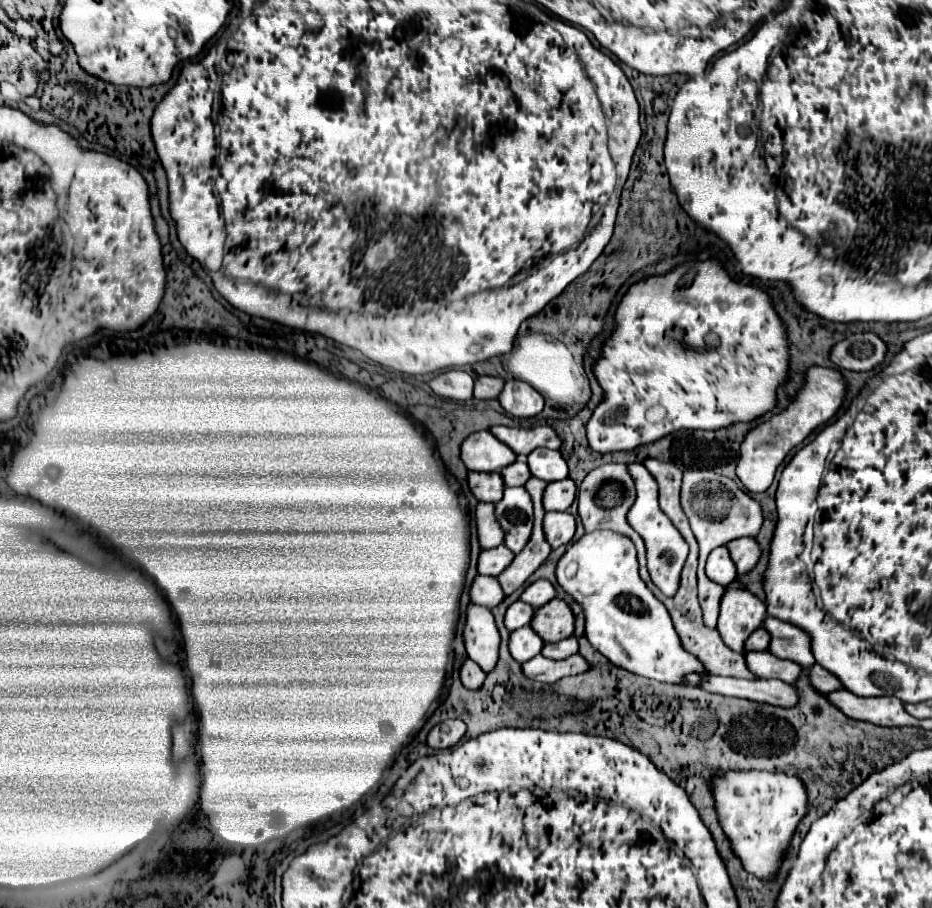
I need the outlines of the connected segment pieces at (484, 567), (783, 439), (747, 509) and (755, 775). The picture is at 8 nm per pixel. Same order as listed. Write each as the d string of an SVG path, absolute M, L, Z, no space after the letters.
M496 546L492 550L482 550L478 556L478 574L486 576L498 576L510 562L514 554L508 552L506 546Z
M812 366L806 372L806 382L802 384L802 388L790 396L790 404L778 414L764 420L762 424L748 430L748 434L744 436L740 444L740 460L736 464L736 476L740 478L744 488L748 492L764 492L772 484L776 468L782 464L786 454L794 446L798 446L814 428L828 422L836 414L836 410L844 400L844 394L846 386L840 372Z
M686 470L684 472L684 480L682 480L682 490L680 490L680 504L684 508L684 514L690 520L692 532L698 540L698 546L702 548L702 544L726 544L734 538L742 538L742 536L756 536L760 526L762 526L762 512L760 512L760 504L756 500L752 500L742 488L738 488L738 484L726 476L720 476L716 472L708 472L708 470Z
M724 772L714 780L714 798L720 826L744 868L758 878L768 878L776 870L784 848L788 848L798 822L806 814L802 782L782 772Z

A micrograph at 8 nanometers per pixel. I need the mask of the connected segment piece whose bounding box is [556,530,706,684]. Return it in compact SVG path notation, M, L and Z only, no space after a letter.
M596 530L596 532L584 534L558 560L556 582L562 586L562 590L568 596L572 596L574 602L578 602L582 606L582 612L586 618L586 636L588 636L590 644L600 654L604 654L612 664L616 664L628 672L634 672L638 676L652 678L658 682L668 682L668 684L682 684L682 678L690 672L700 672L700 674L706 672L704 666L692 654L682 650L668 610L642 582L642 578L638 574L636 548L628 536L622 536L616 532L606 532L606 530Z

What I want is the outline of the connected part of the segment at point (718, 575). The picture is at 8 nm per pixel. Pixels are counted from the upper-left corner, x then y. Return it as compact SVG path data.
M714 548L708 556L708 562L706 562L706 576L710 580L716 580L716 584L722 584L722 586L728 586L730 582L736 580L736 566L734 562L730 560L730 554L726 548Z

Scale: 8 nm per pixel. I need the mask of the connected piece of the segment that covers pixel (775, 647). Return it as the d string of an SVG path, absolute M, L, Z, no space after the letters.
M772 616L764 618L762 628L768 630L768 634L770 634L768 652L776 654L778 658L792 660L804 668L814 664L814 656L810 652L810 644L808 644L810 640L808 640L806 632L802 632L794 624L782 622L782 620L772 618Z

